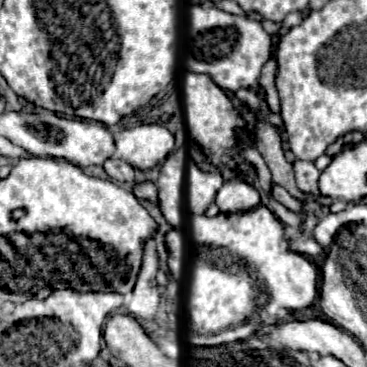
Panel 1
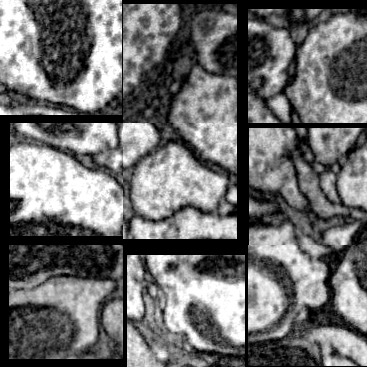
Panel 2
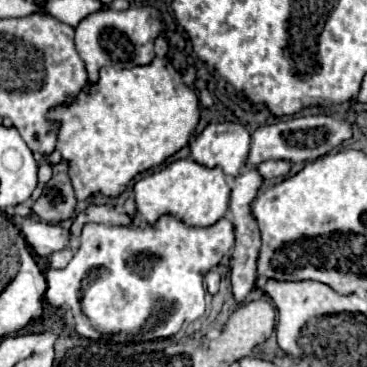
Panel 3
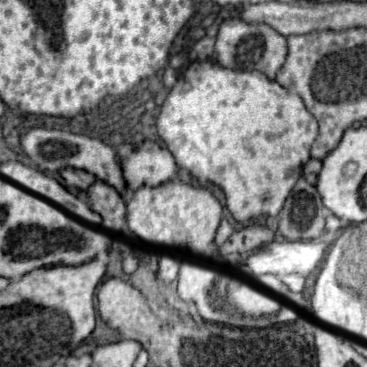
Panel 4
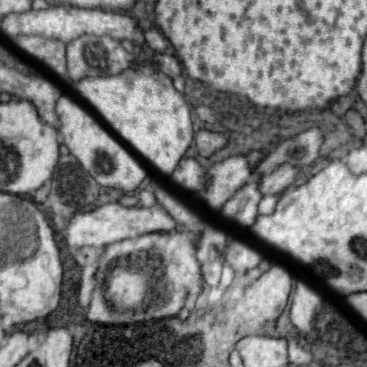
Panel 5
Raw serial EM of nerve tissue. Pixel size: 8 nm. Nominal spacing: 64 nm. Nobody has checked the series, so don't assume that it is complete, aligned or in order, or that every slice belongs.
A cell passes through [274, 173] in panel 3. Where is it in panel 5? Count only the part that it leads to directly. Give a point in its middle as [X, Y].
[275, 182]

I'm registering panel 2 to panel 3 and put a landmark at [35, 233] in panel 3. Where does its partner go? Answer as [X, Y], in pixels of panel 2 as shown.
[335, 238]

